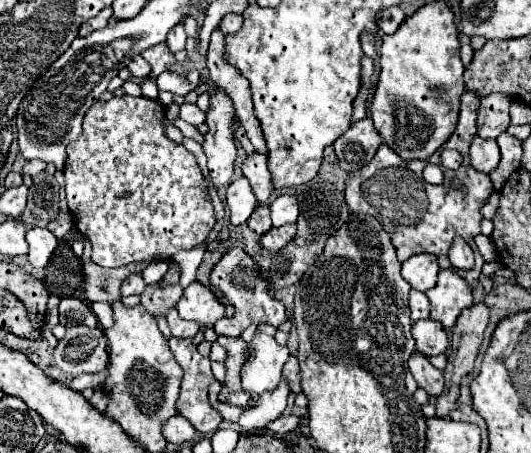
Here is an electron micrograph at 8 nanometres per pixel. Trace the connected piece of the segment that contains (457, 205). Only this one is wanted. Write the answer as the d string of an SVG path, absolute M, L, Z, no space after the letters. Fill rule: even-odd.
M465 91L461 97L461 113L459 113L459 123L457 129L453 131L453 135L449 137L449 141L445 143L445 147L457 149L463 155L463 165L457 171L449 171L443 169L445 173L445 181L441 185L429 185L423 181L421 171L429 161L403 161L393 149L389 149L385 143L377 149L373 161L369 165L365 165L363 169L349 173L345 179L345 201L351 207L351 211L363 211L363 213L373 213L377 217L377 221L383 225L383 229L389 233L399 261L407 261L411 255L417 253L431 253L437 257L440 269L449 269L449 247L453 237L463 237L475 253L475 267L471 271L459 271L459 275L471 285L477 285L477 279L481 275L481 265L485 263L481 253L475 247L475 237L481 233L479 225L481 225L481 207L485 205L485 201L491 195L491 179L489 175L475 171L469 165L469 145L477 133L475 127L475 117L477 117L477 109L479 109L479 99L475 93ZM453 179L457 179L461 183L461 189L453 187Z

